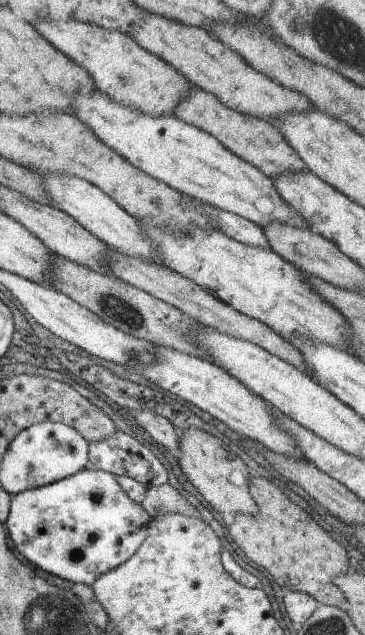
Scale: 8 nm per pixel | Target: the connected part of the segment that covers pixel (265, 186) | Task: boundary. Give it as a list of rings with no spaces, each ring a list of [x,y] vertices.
[[[99,92],[89,96],[79,94],[75,115],[127,162],[202,203],[250,219],[263,228],[271,222],[281,222],[295,228],[309,226],[307,220],[282,198],[269,175],[263,174],[257,166],[234,151],[227,150],[214,135],[183,122],[175,115],[155,118]]]

